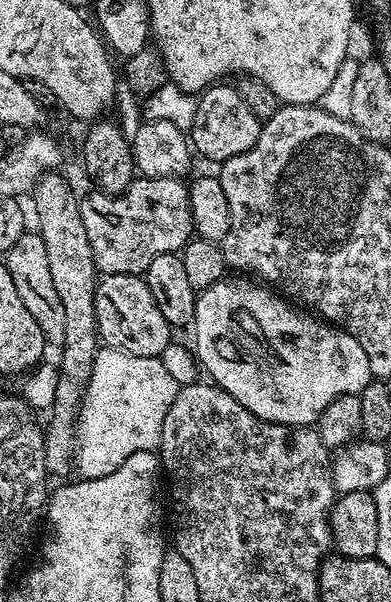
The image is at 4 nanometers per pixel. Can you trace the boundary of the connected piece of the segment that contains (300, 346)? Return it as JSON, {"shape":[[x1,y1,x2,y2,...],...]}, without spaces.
{"shape":[[250,279,230,280,218,281,197,294,192,331,194,341,198,344,197,360,205,372,206,369,210,372,209,380,248,407,248,411,265,421,310,427,338,397,359,394,371,382,368,355,357,339,348,335,346,330,301,308,293,309,290,306,293,304,285,296,275,295,265,284]]}

